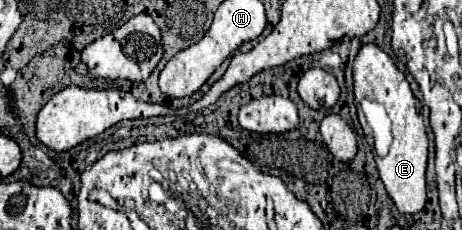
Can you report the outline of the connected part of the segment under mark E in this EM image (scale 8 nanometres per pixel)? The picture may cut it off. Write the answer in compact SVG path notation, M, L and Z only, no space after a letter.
M363 44L355 62L353 62L353 78L355 78L355 104L363 98L379 102L385 106L391 122L393 122L393 144L385 158L375 158L379 178L385 184L387 194L395 202L401 214L417 214L425 208L427 202L427 186L425 186L425 170L427 170L429 140L427 126L421 116L421 102L413 96L405 74L395 66L395 62L375 44Z

